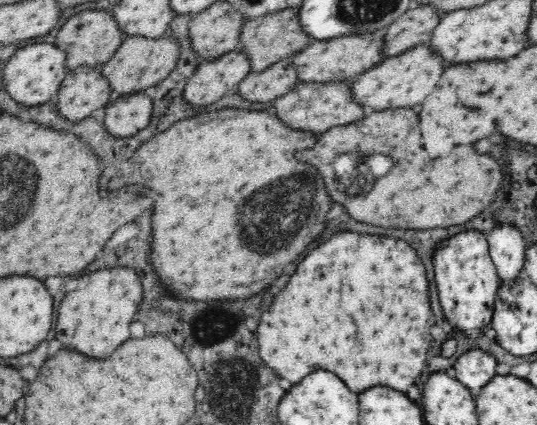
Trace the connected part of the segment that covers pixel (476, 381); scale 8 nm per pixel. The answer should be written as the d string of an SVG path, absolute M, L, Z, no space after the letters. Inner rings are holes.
M468 350L458 356L456 364L456 378L470 388L474 396L480 394L480 386L484 386L496 374L496 358L492 358L484 350Z

